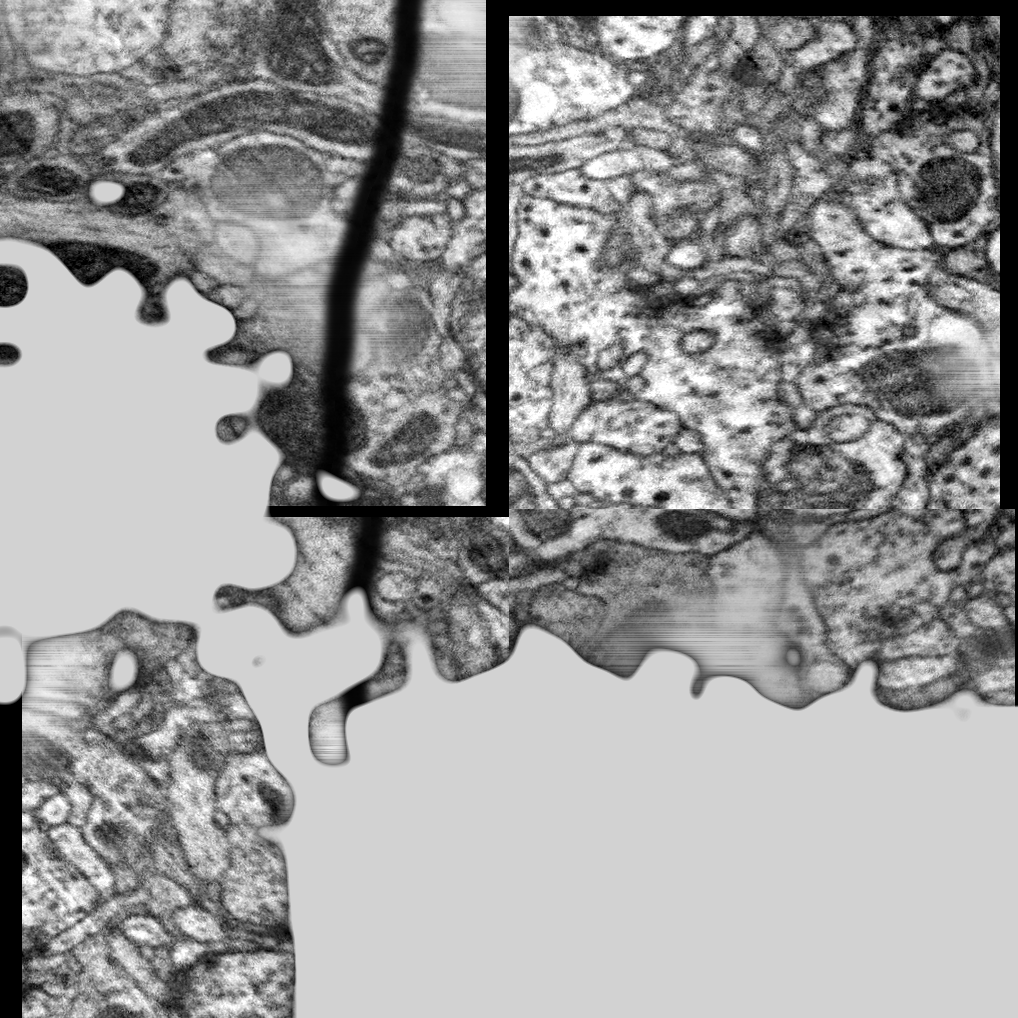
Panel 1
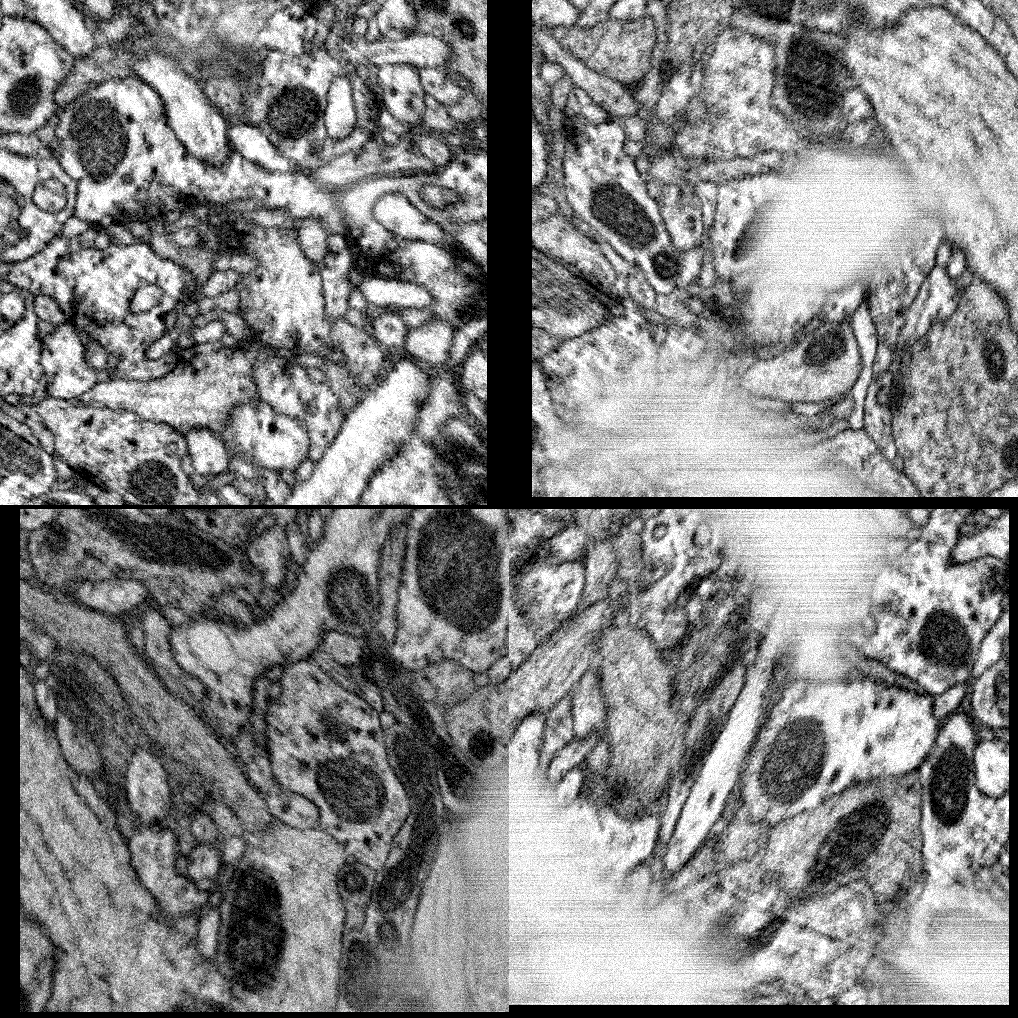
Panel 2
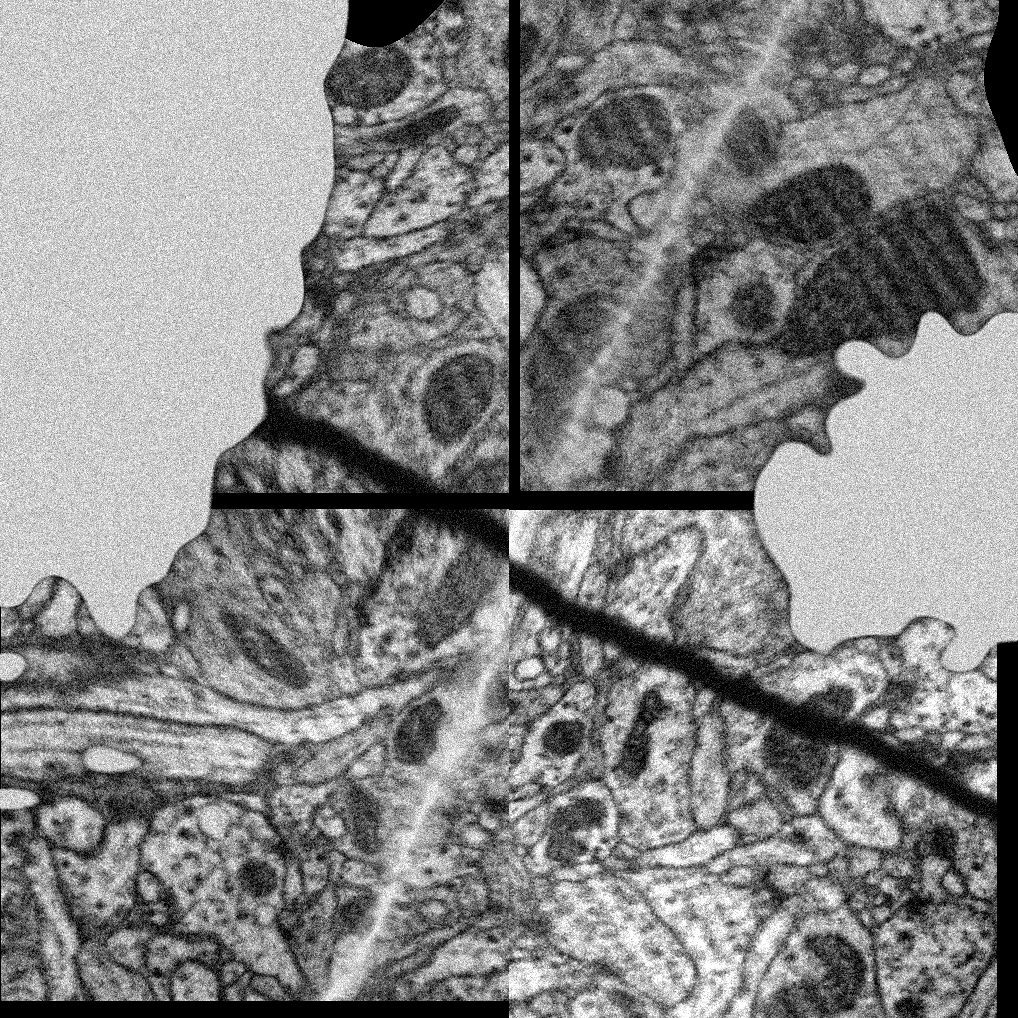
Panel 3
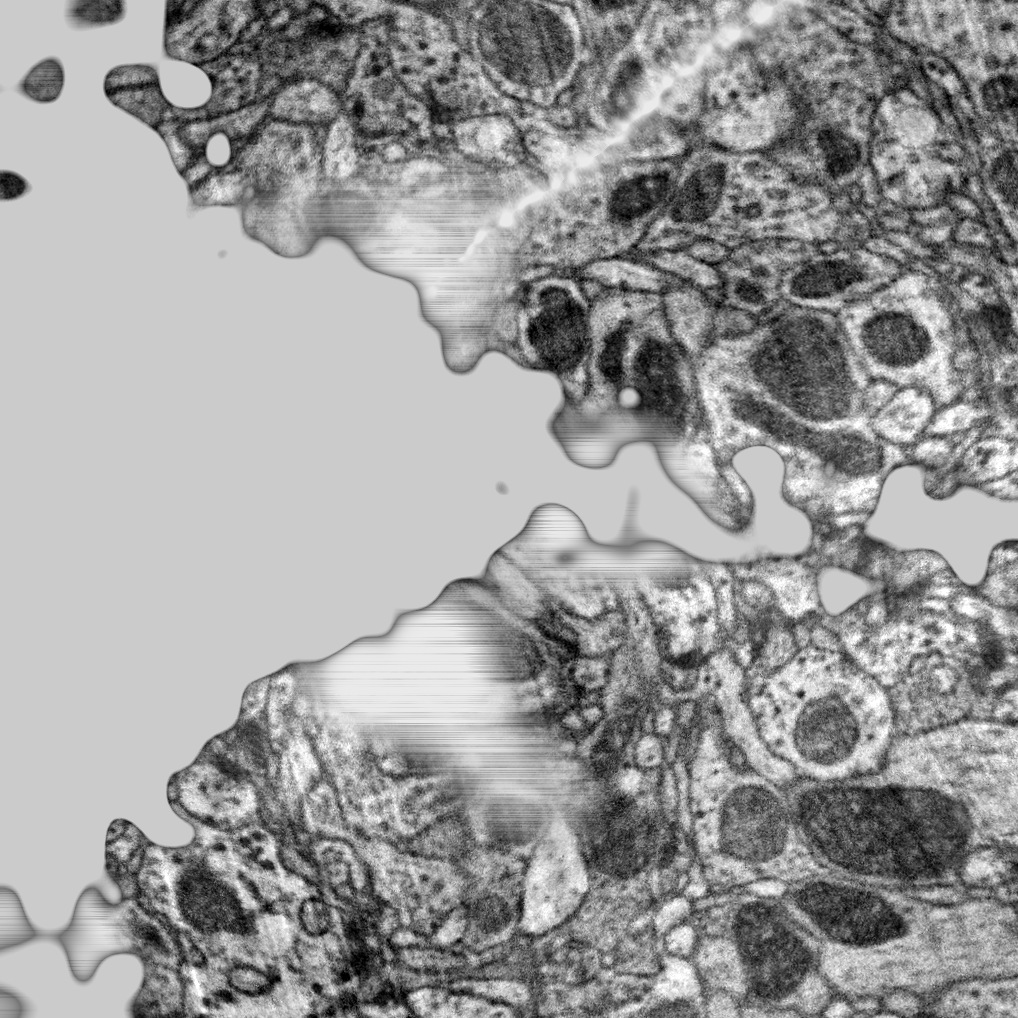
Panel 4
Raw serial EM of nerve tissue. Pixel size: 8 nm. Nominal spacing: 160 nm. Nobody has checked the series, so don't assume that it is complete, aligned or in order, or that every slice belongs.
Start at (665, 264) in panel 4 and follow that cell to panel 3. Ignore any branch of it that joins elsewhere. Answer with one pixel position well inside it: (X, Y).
(805, 841)

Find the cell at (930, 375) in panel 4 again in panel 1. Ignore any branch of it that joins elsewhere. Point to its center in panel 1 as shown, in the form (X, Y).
(67, 840)

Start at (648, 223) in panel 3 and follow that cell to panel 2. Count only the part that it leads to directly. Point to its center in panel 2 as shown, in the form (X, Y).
(294, 810)

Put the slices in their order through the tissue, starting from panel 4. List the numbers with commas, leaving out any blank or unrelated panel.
4, 3, 1, 2

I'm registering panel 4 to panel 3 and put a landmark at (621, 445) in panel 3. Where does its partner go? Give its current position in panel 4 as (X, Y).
(650, 729)

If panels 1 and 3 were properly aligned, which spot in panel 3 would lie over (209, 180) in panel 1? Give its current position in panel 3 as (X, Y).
(661, 133)

